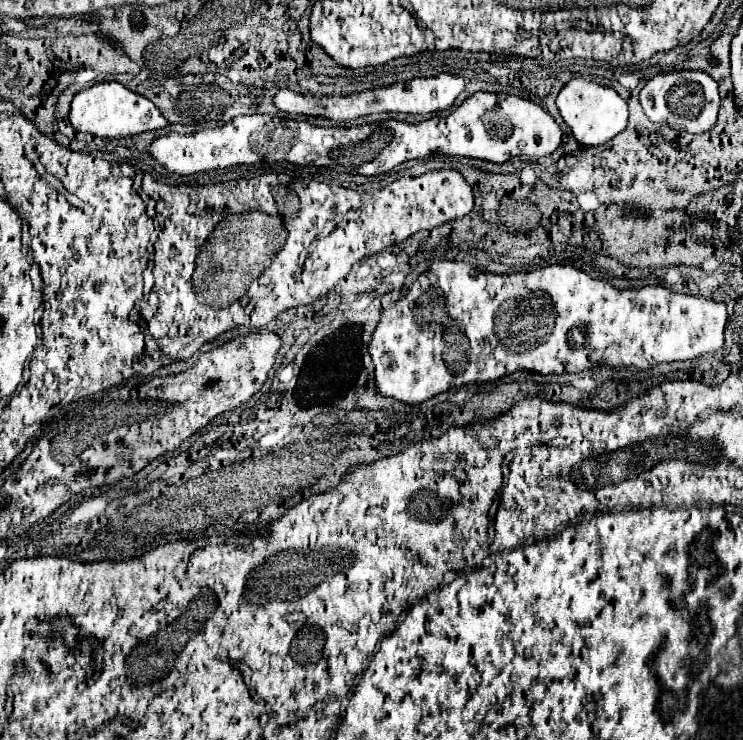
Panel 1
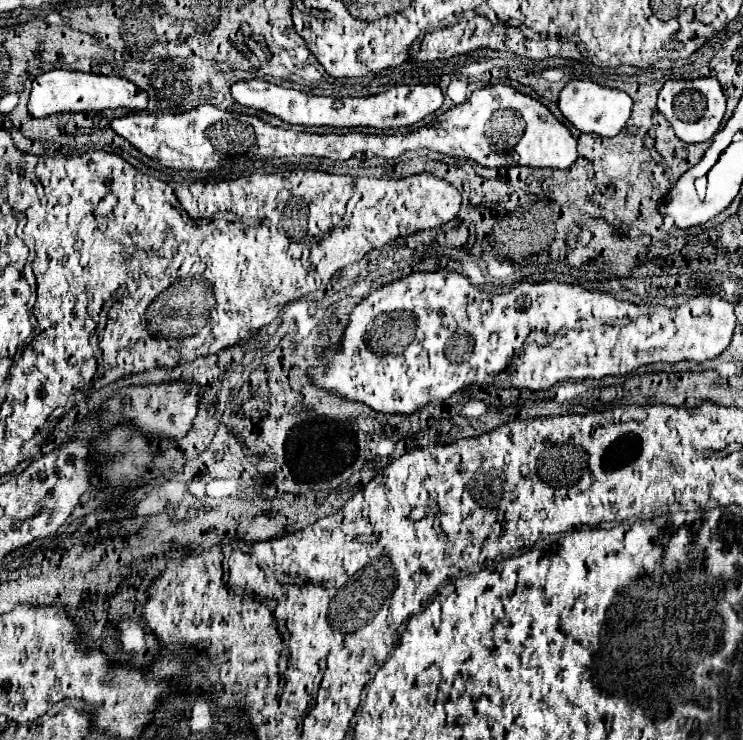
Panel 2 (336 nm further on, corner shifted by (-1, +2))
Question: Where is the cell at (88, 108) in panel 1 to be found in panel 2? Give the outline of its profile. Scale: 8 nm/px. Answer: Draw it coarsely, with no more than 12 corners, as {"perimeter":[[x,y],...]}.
{"perimeter":[[54,69],[34,79],[28,111],[144,111],[124,77]]}

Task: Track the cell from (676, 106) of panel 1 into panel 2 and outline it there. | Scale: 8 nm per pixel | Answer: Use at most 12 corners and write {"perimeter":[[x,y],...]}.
{"perimeter":[[714,77],[666,81],[658,111],[686,143],[718,131],[726,97]]}

